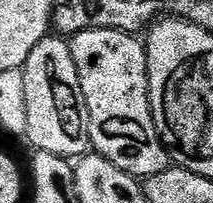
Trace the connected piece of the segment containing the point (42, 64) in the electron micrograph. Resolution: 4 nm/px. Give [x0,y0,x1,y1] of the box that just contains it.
[21,34,88,157]

